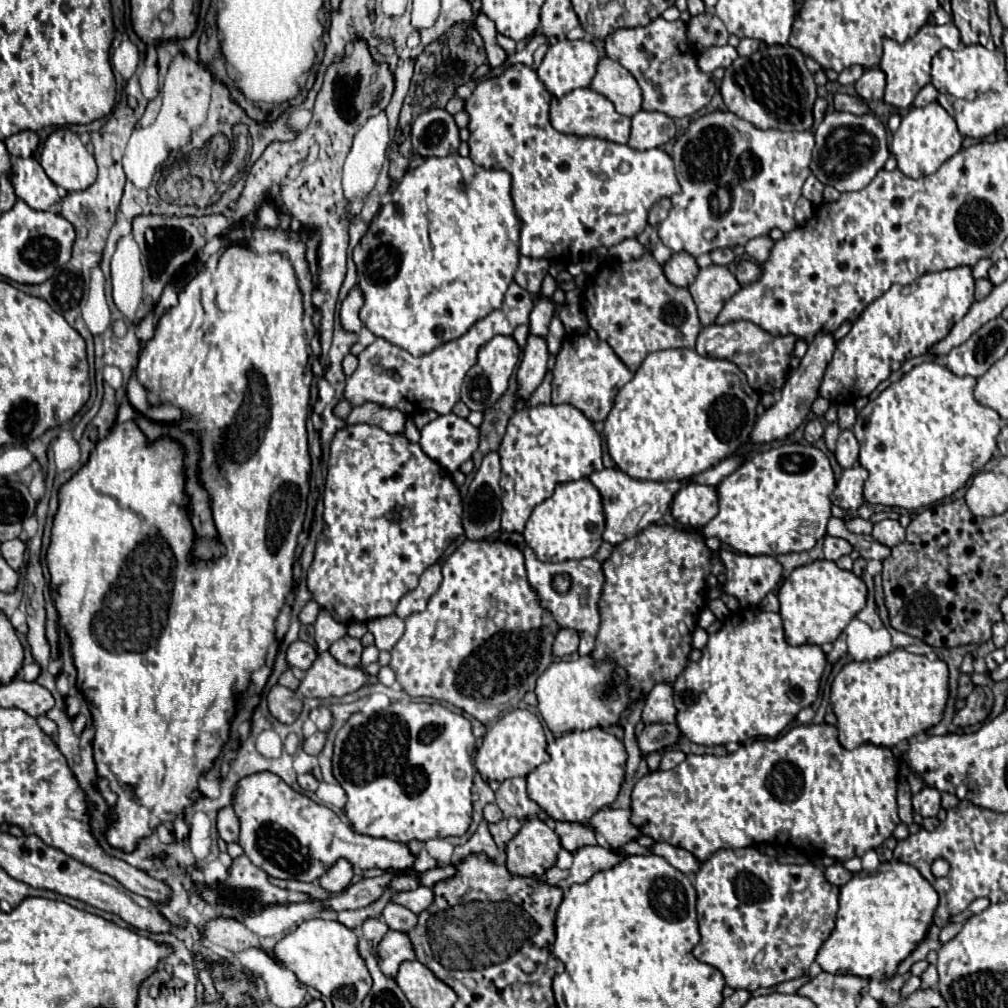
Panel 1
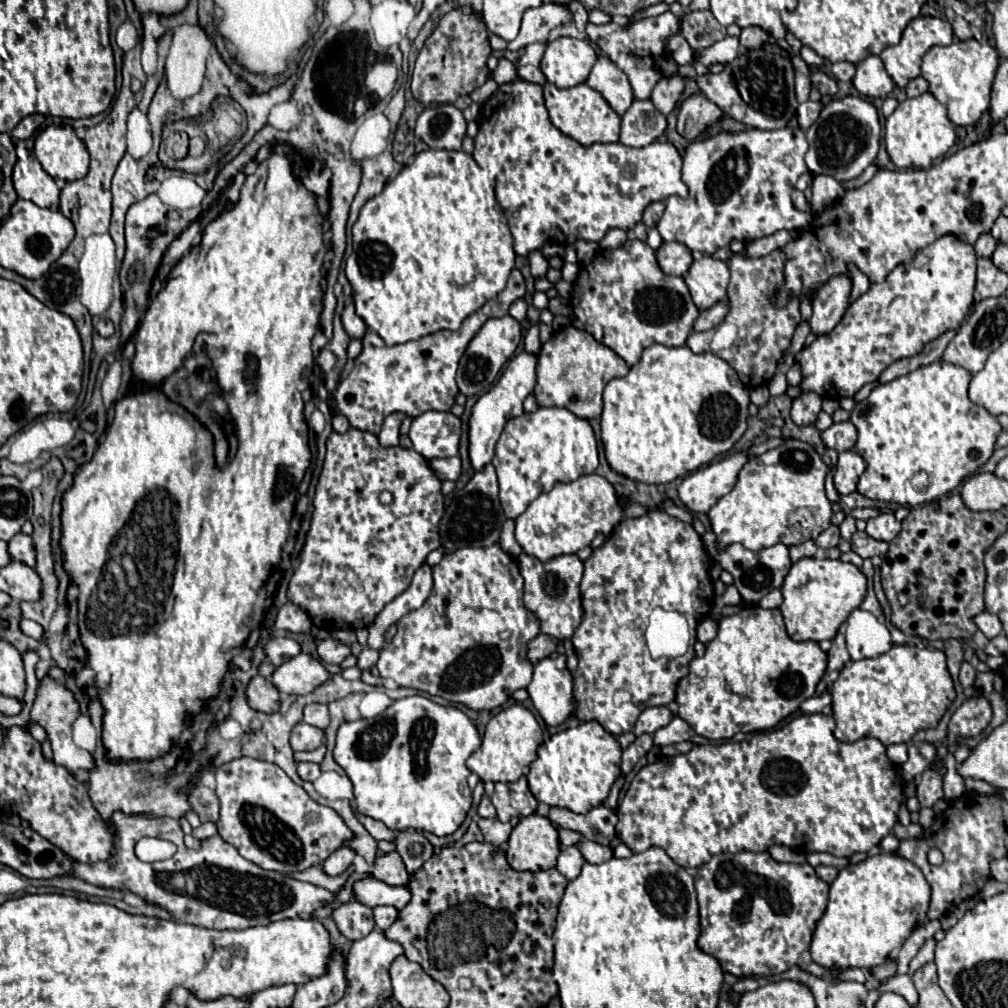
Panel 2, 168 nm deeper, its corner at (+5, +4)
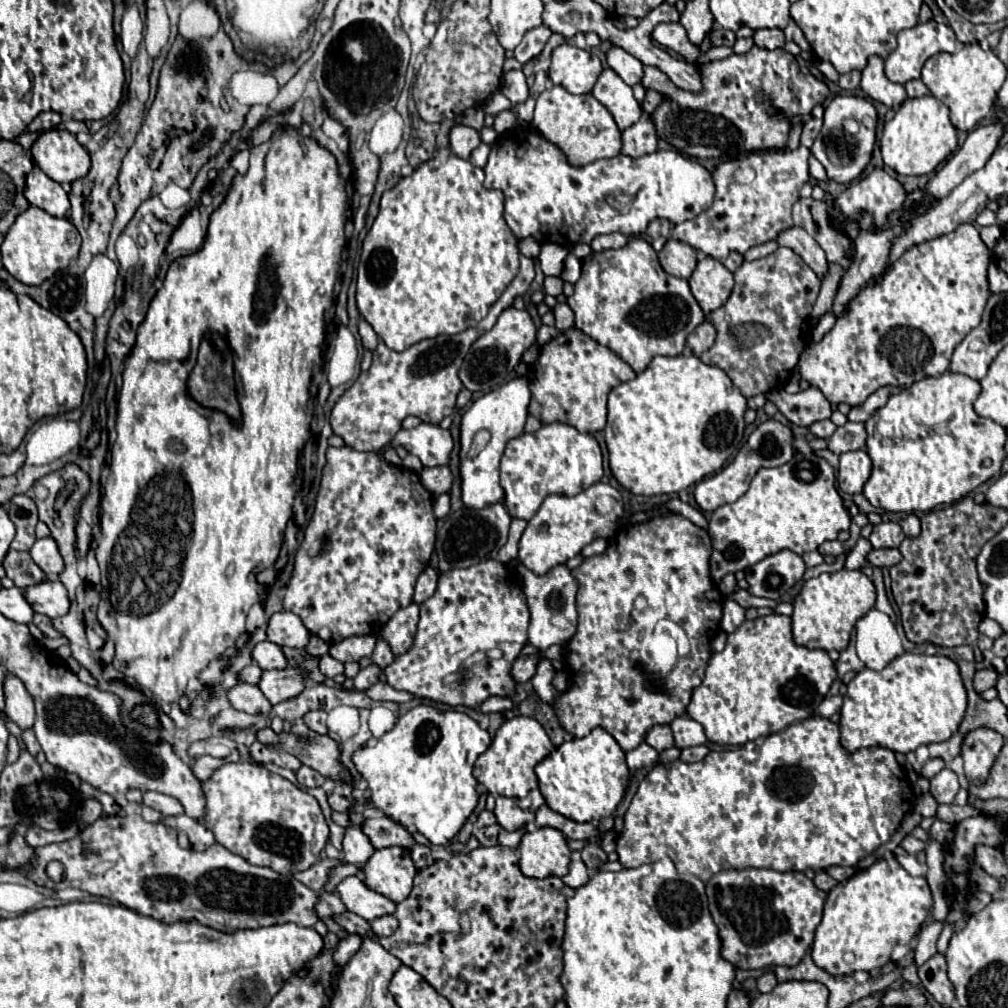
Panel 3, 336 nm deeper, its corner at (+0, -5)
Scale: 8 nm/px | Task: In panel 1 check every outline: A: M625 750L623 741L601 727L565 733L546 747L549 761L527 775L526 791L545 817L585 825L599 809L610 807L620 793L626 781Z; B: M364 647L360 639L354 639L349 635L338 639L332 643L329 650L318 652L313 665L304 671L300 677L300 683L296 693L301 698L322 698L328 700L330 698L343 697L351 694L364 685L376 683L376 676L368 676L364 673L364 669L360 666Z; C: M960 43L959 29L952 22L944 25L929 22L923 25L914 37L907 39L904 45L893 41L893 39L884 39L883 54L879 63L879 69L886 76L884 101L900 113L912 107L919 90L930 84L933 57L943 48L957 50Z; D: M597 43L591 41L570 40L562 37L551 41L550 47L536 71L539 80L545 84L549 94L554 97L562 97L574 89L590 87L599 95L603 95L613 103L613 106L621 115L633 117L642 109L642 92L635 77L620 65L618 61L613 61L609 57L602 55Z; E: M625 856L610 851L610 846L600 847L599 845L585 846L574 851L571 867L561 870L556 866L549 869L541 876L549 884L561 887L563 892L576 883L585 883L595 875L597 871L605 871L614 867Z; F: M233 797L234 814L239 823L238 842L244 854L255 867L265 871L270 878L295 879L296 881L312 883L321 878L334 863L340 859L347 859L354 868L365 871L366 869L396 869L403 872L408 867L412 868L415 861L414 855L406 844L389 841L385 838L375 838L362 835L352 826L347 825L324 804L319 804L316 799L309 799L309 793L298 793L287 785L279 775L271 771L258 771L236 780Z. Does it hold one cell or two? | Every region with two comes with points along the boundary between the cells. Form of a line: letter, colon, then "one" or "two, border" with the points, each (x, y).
A: one
B: two, border (328, 650), (342, 665), (360, 666)
C: one
D: two, border (601, 54), (596, 64), (595, 74), (590, 80), (590, 86)
E: one
F: one

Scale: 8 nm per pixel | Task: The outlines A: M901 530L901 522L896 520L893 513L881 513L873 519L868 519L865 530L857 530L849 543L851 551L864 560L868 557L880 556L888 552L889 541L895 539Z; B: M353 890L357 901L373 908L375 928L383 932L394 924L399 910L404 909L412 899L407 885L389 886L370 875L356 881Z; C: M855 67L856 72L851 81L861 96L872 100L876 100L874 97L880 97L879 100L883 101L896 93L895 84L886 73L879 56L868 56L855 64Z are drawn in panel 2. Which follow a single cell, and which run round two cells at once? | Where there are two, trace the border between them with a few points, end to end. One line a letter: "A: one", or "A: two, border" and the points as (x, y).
A: two, border (865, 530), (867, 534), (874, 538), (888, 542)
B: two, border (373, 908), (376, 905), (390, 905), (399, 909)
C: one

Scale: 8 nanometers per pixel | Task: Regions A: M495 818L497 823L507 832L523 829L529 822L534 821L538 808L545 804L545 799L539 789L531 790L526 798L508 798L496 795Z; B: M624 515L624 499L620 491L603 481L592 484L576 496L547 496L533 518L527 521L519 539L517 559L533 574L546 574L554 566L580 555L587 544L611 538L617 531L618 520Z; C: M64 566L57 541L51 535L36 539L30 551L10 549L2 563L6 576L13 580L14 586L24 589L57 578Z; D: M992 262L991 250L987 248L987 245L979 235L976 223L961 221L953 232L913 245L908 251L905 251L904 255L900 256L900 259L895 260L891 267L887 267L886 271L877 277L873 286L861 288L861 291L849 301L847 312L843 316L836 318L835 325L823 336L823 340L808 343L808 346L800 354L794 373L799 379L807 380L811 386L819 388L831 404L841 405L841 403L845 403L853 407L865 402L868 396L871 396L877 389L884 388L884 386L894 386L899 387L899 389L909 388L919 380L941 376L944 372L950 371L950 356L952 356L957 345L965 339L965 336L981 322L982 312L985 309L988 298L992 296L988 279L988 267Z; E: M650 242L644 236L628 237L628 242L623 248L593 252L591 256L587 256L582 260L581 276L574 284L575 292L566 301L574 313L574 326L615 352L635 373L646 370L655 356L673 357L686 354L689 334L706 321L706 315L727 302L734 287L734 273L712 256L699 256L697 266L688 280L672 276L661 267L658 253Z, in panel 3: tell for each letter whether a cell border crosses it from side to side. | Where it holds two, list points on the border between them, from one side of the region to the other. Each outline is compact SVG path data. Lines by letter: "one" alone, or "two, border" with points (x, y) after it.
A: one
B: one
C: two, border (30, 551), (29, 554), (32, 559), (51, 577)
D: one
E: two, border (688, 280), (692, 296), (705, 315)

